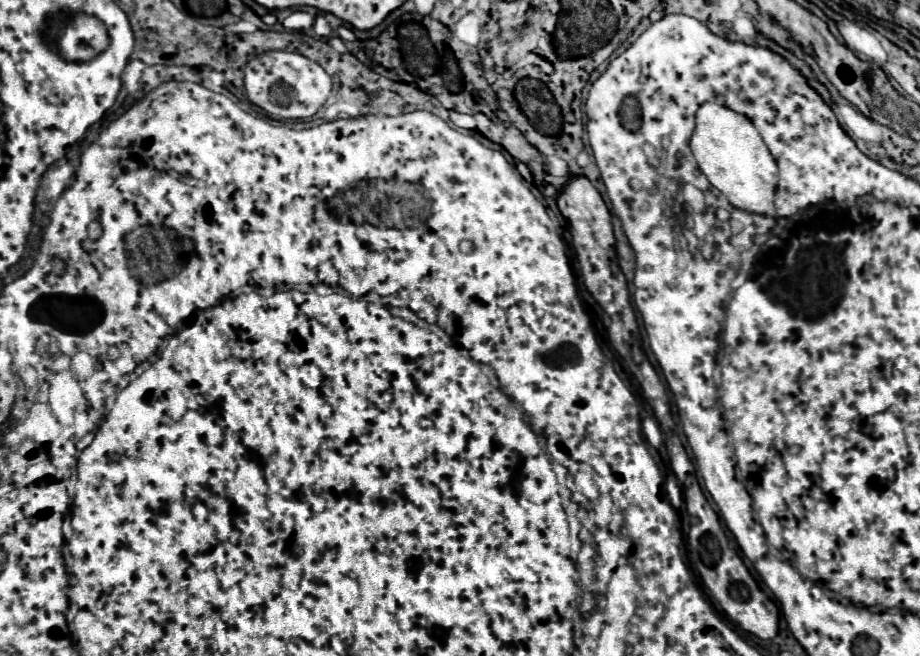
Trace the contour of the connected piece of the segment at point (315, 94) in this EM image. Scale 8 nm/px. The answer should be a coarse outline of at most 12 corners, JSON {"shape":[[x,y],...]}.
{"shape":[[300,53],[246,65],[248,99],[278,119],[308,119],[332,81]]}

